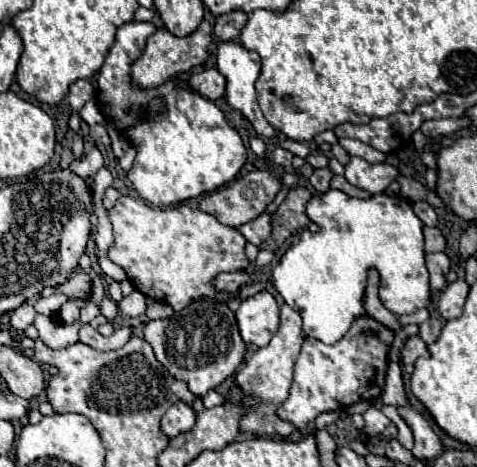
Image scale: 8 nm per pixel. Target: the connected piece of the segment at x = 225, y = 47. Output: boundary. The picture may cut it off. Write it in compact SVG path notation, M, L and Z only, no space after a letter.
M222 41L218 45L218 71L226 77L228 85L226 85L226 99L228 103L242 111L244 117L254 125L254 129L258 131L258 135L262 137L272 137L276 135L276 131L268 125L268 121L264 119L260 107L258 107L258 101L256 101L256 89L254 89L254 83L260 75L260 55L256 51L250 51L250 49L244 49L240 43L236 41Z

